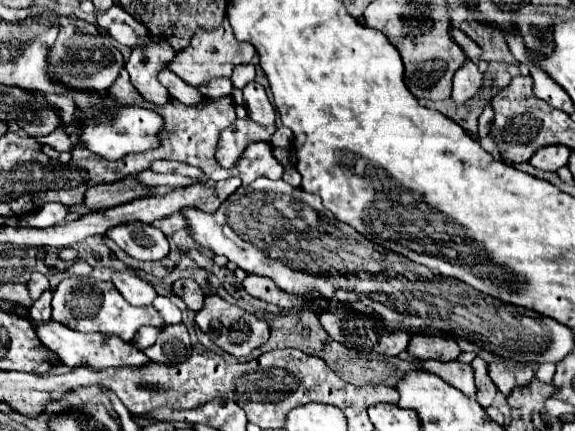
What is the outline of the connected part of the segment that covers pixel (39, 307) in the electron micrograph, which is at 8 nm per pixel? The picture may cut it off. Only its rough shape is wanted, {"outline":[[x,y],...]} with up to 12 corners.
{"outline":[[44,292],[30,306],[32,322],[50,320],[52,292]]}

